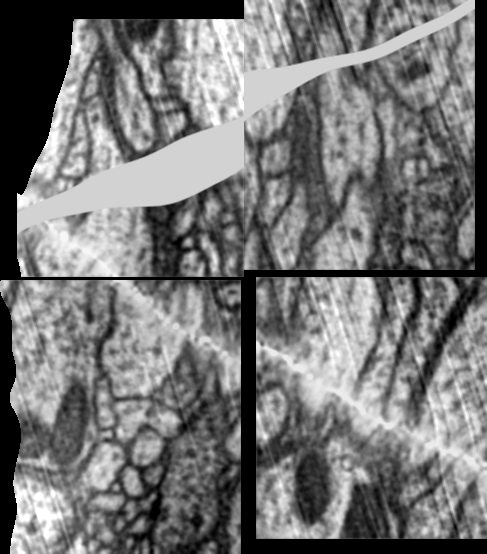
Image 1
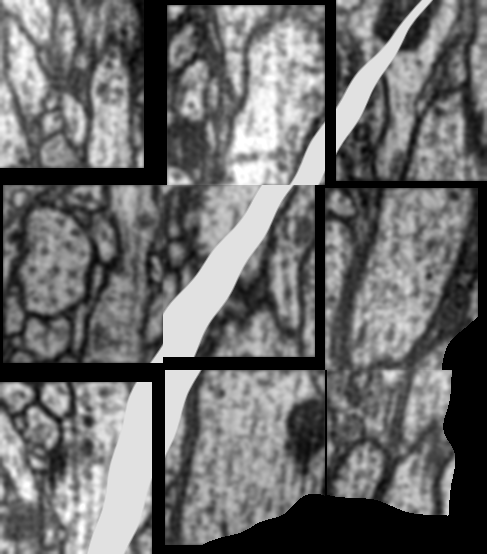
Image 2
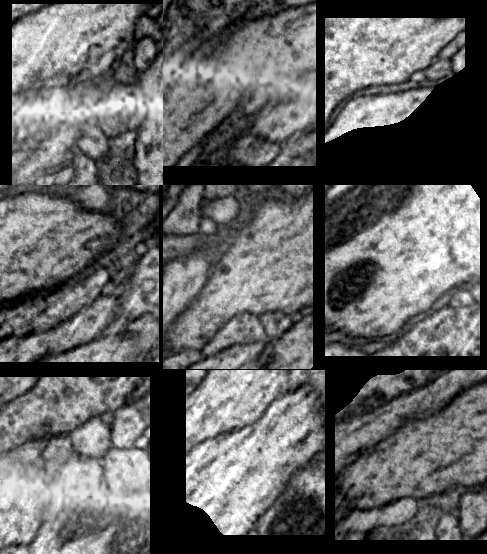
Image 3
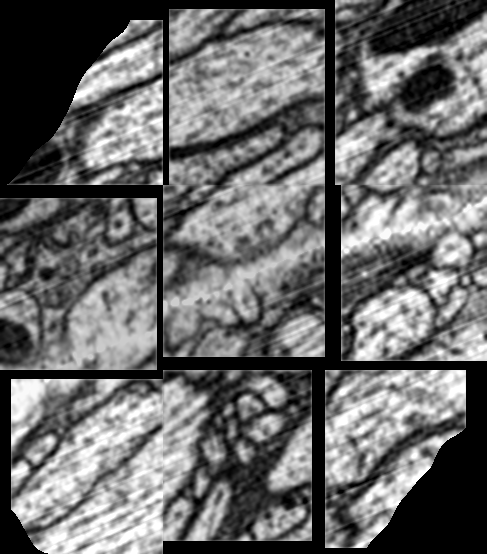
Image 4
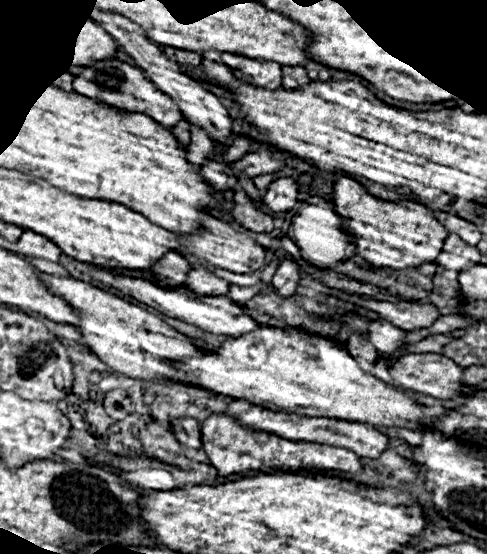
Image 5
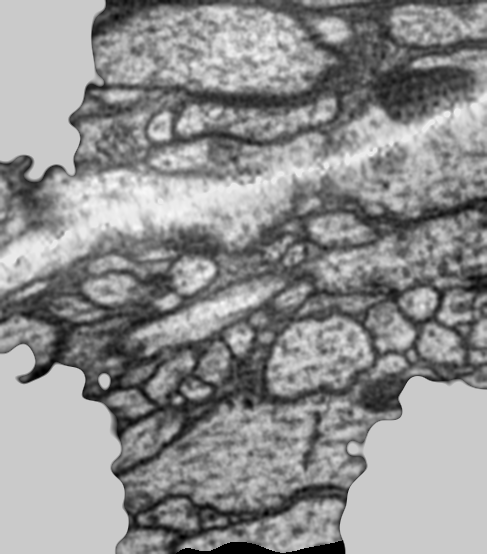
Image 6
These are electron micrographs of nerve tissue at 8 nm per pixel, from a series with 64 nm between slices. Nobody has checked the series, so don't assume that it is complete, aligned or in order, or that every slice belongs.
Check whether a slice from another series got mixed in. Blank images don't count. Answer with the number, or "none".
none

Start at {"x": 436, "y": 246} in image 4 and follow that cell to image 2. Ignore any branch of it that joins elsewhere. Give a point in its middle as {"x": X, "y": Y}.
{"x": 54, "y": 397}

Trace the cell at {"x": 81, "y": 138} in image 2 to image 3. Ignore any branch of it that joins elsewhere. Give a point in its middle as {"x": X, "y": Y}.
{"x": 185, "y": 219}

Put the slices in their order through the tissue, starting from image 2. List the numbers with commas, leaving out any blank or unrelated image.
2, 6, 3, 1, 5, 4

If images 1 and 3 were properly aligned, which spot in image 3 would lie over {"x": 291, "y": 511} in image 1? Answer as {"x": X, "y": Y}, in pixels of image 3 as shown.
{"x": 394, "y": 277}

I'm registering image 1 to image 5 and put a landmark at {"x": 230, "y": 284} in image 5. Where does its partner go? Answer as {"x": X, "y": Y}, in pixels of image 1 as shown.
{"x": 263, "y": 228}

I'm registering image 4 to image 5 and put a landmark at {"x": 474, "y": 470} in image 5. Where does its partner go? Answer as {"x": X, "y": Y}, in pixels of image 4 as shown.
{"x": 396, "y": 73}

